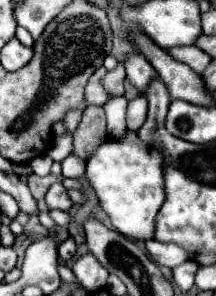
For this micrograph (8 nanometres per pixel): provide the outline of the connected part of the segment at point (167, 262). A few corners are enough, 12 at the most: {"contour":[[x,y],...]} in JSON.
{"contour":[[148,239],[154,263],[170,269],[188,259],[176,243]]}

